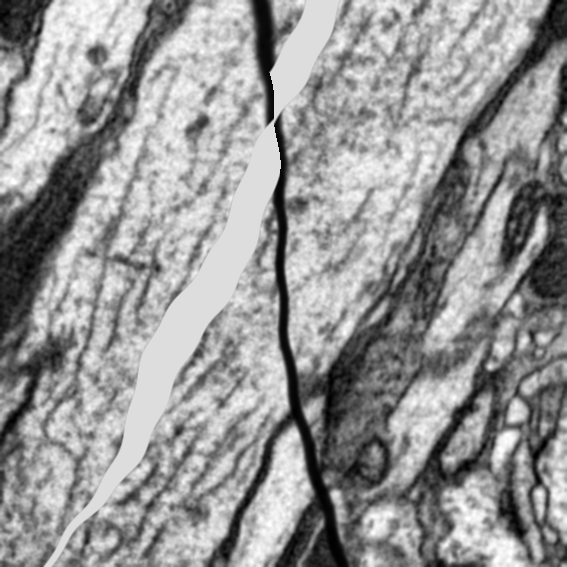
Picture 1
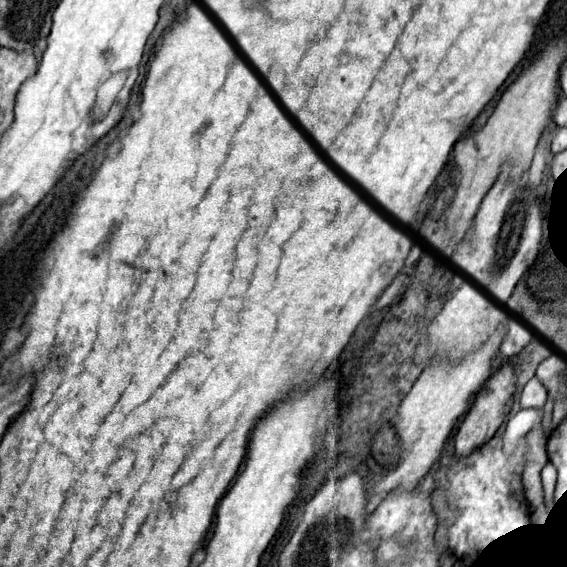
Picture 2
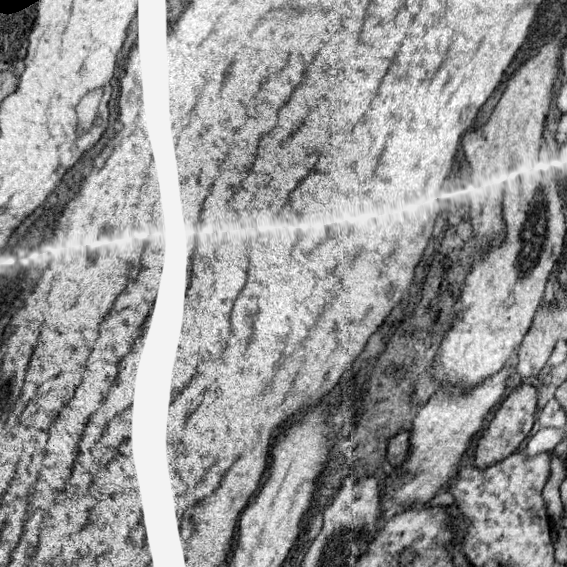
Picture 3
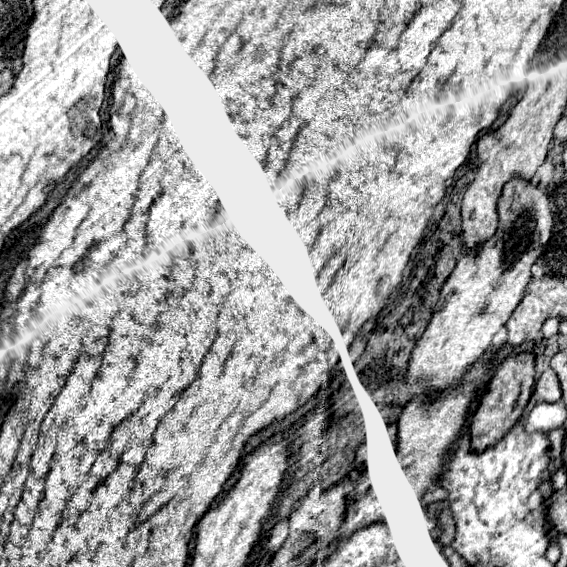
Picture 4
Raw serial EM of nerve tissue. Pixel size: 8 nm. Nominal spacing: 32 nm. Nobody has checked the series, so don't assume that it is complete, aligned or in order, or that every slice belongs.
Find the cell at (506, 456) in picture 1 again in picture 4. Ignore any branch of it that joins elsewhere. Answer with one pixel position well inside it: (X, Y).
(544, 417)

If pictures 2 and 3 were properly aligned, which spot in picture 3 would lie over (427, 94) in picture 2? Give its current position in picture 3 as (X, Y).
(436, 83)

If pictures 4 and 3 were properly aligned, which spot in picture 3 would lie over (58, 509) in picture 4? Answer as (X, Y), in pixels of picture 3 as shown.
(59, 486)

